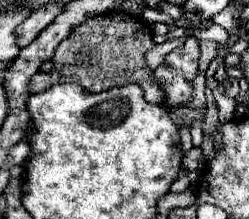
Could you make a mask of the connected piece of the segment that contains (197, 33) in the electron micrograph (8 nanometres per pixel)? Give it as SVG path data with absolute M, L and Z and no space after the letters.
M214 24L207 29L194 29L191 33L191 36L195 37L197 40L213 40L218 42L221 45L227 45L230 47L229 44L229 35L224 28L220 25Z

